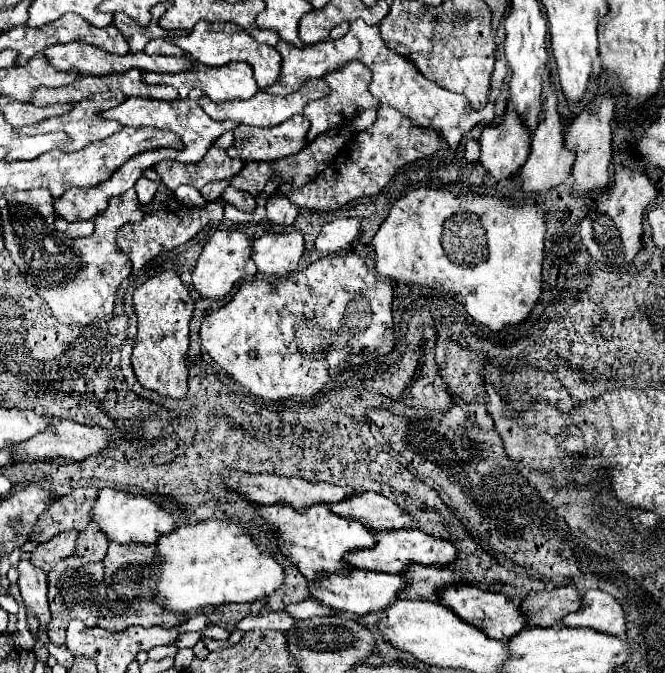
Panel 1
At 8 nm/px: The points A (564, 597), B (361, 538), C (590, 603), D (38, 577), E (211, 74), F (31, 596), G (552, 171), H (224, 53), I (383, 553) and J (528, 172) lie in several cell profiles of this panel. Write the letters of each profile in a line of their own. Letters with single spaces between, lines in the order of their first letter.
A
B
C
D F
E
G J
H
I

